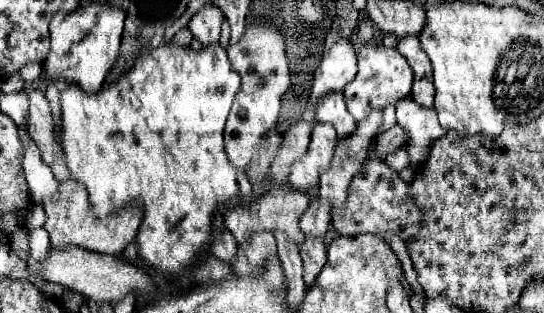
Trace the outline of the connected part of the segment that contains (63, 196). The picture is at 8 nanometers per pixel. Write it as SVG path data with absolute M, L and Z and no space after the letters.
M75 180L61 182L59 192L53 198L45 200L43 208L45 208L45 214L47 214L45 230L49 232L51 248L55 248L55 250L63 250L67 244L73 244L73 246L79 246L79 248L85 248L85 250L91 250L91 252L119 256L125 250L125 246L129 242L133 242L133 238L137 236L139 224L143 220L143 208L139 208L135 204L125 206L125 208L117 210L115 214L109 214L107 218L93 216L85 186L77 184Z

